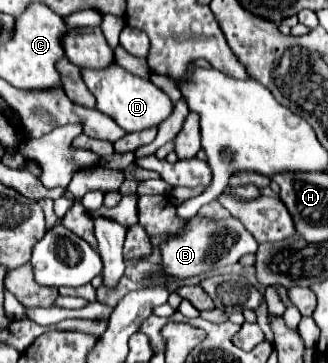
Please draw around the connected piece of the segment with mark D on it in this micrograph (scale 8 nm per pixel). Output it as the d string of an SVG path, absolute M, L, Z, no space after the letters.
M111 63L103 69L81 69L81 77L97 99L95 109L99 109L107 117L111 117L127 133L135 133L135 131L143 131L143 129L161 125L173 111L173 103L165 91L161 91L151 81L129 73L127 69L119 67L117 63Z

